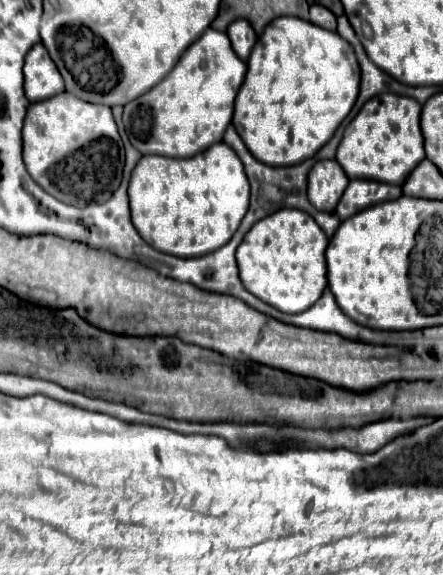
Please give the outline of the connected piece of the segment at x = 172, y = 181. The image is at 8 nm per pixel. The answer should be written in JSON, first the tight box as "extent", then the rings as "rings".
{"extent":[128,143,250,257],"rings":[[[216,143],[188,159],[144,155],[132,171],[128,195],[132,223],[150,247],[176,257],[198,257],[220,249],[236,233],[250,205],[250,183],[234,149]]]}

